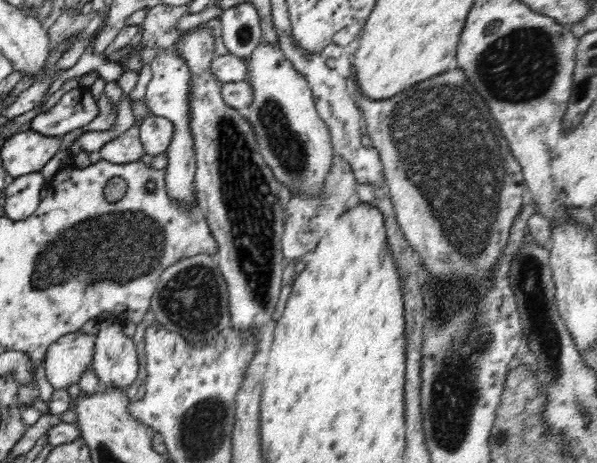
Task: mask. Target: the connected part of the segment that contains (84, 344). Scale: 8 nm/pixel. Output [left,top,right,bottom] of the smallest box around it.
[43,332,95,388]

